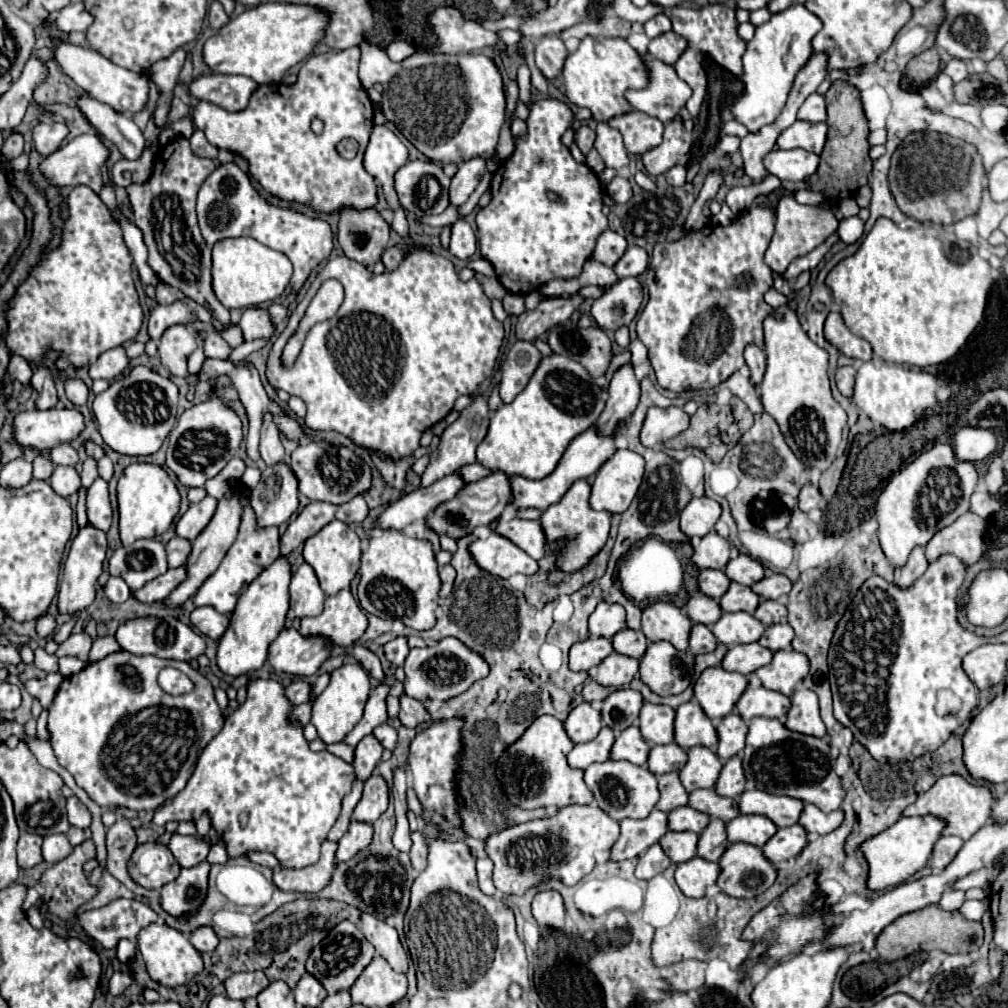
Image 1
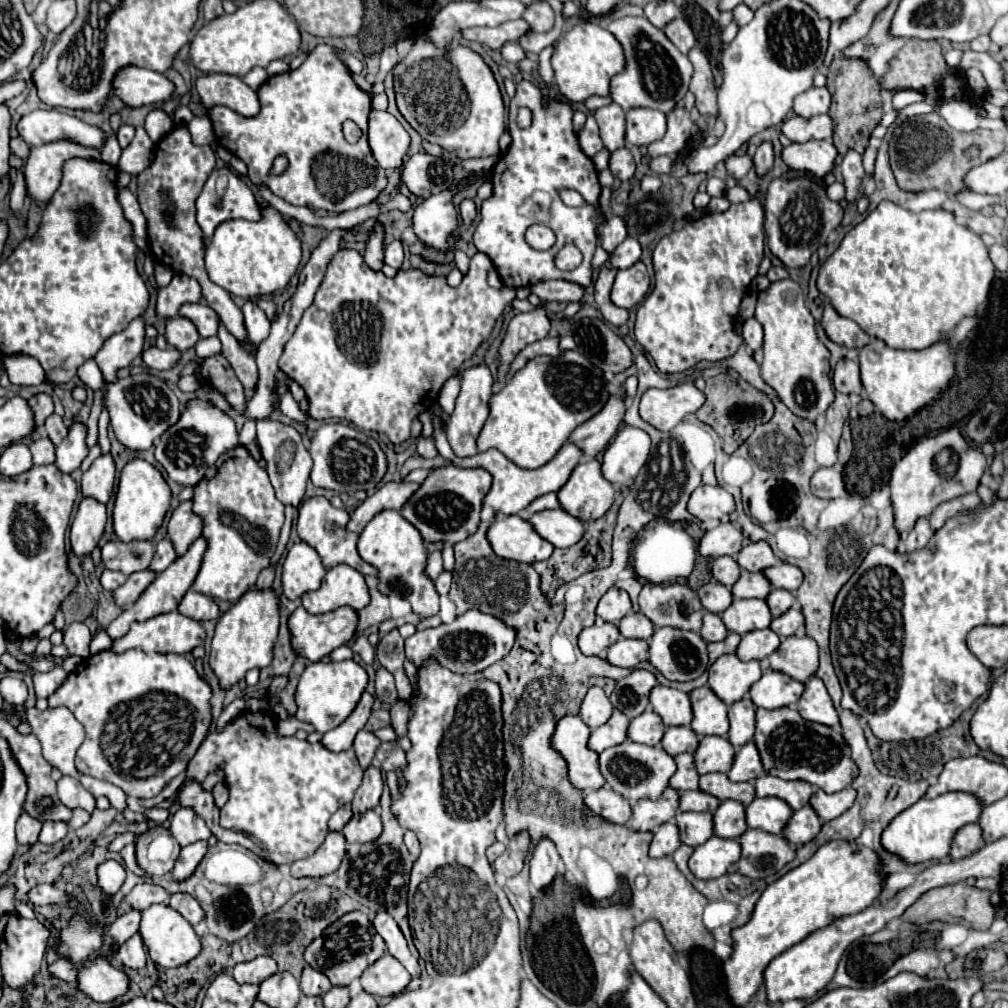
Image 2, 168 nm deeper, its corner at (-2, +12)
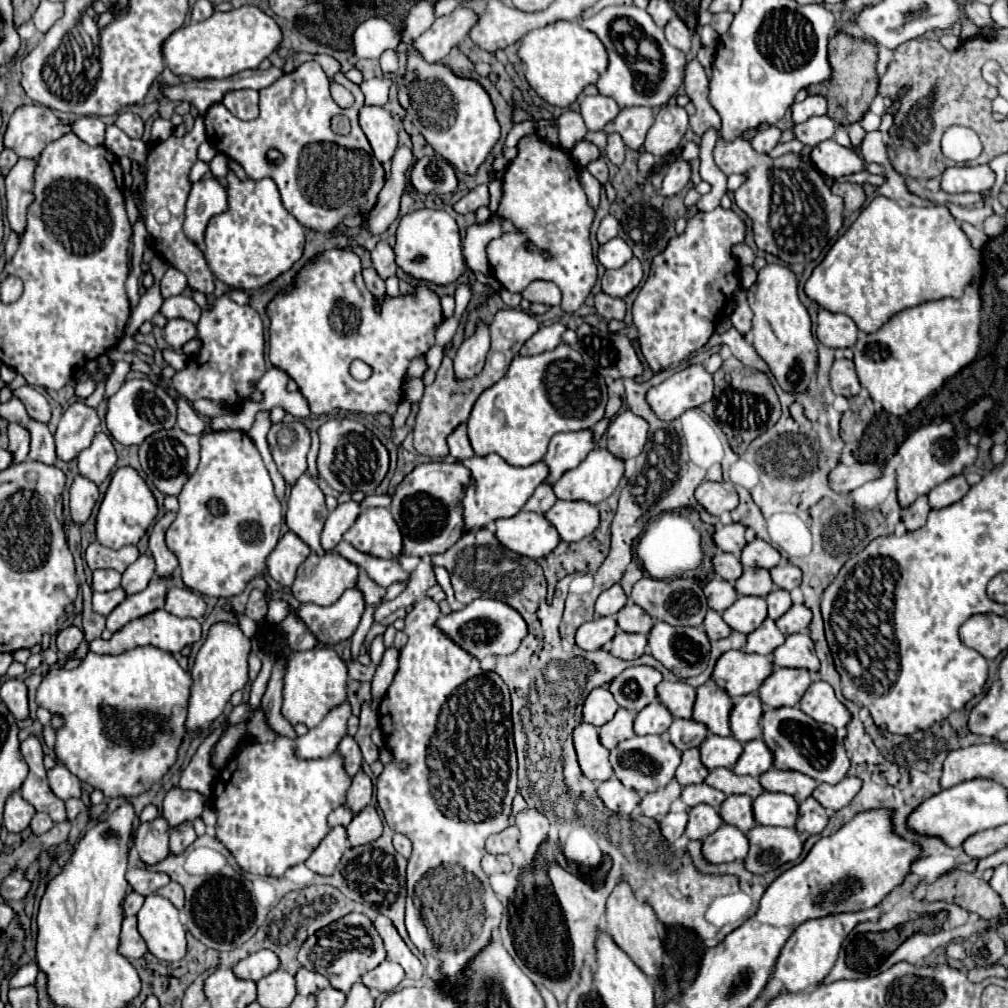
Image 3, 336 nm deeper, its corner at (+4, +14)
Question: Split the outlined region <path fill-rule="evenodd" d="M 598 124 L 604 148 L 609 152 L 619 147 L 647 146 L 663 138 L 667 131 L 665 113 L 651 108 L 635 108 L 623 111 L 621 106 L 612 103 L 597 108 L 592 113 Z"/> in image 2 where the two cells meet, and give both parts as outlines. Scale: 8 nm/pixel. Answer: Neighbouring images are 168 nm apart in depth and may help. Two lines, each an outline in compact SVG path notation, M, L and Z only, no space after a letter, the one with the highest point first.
M612 103L597 108L592 113L598 124L601 140L604 148L609 152L619 150L619 147L626 147L626 111L621 106Z
M635 108L626 111L627 146L639 148L663 138L667 131L665 113L651 108Z

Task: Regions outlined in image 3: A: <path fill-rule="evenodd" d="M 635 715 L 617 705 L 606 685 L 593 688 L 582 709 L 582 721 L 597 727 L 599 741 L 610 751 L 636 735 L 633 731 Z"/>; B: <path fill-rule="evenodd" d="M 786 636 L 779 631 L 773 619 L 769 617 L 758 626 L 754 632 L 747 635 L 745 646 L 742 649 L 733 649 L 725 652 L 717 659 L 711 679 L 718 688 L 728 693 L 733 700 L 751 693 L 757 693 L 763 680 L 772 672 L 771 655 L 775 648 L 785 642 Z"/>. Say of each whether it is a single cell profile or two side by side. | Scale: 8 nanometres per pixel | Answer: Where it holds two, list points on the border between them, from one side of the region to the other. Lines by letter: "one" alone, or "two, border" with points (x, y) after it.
A: two, border (620, 707), (611, 719), (597, 728)
B: two, border (741, 650), (747, 653), (759, 653), (769, 656)

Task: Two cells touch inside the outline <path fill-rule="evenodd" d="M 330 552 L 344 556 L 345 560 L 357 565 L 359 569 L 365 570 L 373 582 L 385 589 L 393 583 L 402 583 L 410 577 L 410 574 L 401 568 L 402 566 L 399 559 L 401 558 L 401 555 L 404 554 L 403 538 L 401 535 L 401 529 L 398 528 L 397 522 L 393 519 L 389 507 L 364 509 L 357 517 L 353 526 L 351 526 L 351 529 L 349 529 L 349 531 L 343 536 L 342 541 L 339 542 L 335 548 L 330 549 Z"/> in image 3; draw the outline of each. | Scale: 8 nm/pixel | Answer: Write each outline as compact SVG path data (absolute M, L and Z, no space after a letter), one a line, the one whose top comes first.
M367 508L357 517L351 529L343 536L342 541L352 544L359 552L369 554L383 560L399 560L404 554L403 538L401 529L388 508Z
M347 541L339 542L335 548L330 549L330 552L344 556L345 560L365 570L373 582L385 589L393 583L402 583L410 577L410 574L401 568L400 560L383 560L363 554Z

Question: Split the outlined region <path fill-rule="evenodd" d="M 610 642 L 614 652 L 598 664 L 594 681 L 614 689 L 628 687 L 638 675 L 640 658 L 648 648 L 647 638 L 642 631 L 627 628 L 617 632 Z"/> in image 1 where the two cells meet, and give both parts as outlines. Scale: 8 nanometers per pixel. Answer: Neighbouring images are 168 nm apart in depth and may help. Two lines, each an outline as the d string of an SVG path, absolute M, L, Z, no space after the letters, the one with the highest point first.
M629 628L621 630L610 639L613 645L613 651L640 660L648 648L648 641L642 631L630 630Z
M612 652L597 666L594 681L600 686L619 689L628 687L634 676L638 675L640 660Z

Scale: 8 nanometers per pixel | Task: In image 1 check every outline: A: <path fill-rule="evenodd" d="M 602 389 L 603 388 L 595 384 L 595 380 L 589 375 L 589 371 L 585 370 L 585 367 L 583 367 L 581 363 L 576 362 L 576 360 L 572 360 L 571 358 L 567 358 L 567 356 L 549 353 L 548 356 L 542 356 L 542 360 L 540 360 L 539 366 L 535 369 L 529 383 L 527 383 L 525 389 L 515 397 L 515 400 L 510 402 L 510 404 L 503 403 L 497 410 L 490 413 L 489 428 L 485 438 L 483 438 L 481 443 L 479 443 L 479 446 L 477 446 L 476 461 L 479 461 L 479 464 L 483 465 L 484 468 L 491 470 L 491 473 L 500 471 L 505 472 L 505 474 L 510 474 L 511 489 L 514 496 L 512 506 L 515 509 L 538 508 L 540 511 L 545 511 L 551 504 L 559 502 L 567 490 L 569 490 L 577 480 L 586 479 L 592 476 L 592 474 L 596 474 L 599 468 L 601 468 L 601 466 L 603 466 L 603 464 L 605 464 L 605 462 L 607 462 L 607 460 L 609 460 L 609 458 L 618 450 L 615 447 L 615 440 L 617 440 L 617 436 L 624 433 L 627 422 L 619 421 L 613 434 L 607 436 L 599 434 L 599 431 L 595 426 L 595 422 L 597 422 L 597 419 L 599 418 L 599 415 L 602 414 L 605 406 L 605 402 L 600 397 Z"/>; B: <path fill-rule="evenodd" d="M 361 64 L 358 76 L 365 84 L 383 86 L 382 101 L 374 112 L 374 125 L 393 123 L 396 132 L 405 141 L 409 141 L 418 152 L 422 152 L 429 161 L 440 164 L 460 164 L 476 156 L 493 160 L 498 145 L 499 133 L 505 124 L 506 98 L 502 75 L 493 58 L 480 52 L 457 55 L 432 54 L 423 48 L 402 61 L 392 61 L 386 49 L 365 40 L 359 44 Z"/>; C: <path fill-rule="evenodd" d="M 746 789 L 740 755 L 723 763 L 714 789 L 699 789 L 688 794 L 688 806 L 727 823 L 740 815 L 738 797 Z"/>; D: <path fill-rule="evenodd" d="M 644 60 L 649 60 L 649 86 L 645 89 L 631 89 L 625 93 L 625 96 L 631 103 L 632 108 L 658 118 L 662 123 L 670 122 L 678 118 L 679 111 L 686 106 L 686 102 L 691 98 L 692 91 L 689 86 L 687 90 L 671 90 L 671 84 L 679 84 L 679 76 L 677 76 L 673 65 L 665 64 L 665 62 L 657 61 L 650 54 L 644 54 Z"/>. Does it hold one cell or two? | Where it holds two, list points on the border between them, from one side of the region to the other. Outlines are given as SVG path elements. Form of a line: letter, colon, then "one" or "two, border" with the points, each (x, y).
A: two, border (594, 425), (579, 433), (566, 446), (556, 466), (547, 475), (540, 479), (510, 476)
B: one
C: two, border (713, 789), (720, 795), (737, 799)
D: one

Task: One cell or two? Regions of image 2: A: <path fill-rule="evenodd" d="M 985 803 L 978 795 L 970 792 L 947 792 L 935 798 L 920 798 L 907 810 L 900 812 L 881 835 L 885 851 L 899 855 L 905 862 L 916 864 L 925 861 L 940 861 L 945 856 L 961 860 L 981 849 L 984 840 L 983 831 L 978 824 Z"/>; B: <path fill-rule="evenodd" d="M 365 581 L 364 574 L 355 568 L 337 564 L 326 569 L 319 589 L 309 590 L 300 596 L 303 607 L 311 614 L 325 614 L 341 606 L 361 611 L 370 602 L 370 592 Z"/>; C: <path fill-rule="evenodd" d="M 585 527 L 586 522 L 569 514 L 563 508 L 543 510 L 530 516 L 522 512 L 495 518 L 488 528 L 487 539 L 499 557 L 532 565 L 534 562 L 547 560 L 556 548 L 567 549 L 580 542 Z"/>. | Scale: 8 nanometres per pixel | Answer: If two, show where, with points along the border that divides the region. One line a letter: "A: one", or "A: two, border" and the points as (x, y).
A: two, border (977, 823), (966, 824), (955, 834), (950, 844), (950, 854)
B: one
C: two, border (528, 516), (528, 521), (532, 527), (555, 548)

